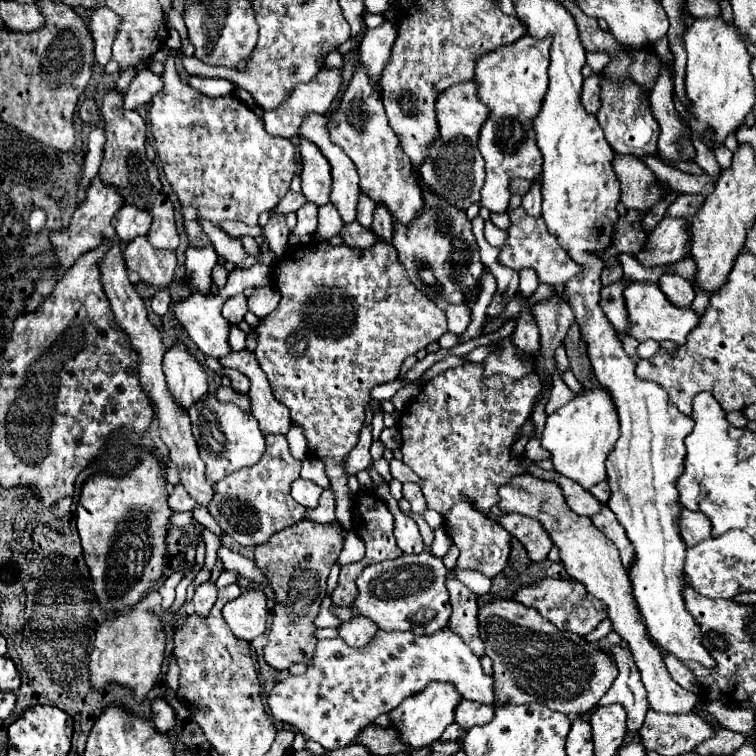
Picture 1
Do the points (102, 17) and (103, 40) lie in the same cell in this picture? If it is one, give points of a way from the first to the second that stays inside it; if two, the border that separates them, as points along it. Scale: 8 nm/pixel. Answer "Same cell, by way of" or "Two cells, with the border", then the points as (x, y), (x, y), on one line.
Same cell, by way of (101, 29)

